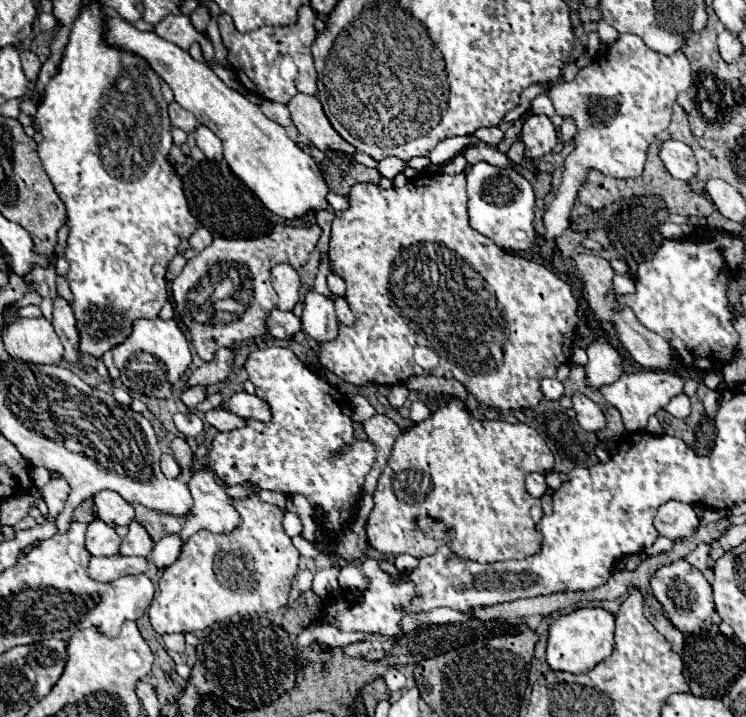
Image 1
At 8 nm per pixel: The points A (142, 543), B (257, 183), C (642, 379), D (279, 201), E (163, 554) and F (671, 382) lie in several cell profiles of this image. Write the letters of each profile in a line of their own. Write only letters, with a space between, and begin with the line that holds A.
A
B D
C F
E

